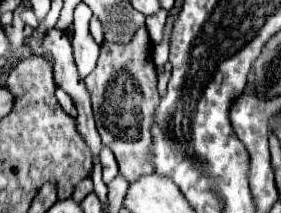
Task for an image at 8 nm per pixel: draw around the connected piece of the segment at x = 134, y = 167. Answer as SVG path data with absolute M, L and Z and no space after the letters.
M139 27L139 31L133 35L129 43L105 41L101 45L97 67L85 77L85 85L91 95L97 131L103 139L103 145L107 145L113 151L119 163L119 173L125 175L125 179L129 181L153 173L155 167L151 163L151 125L155 121L159 95L157 71L153 63L153 45L147 29Z

